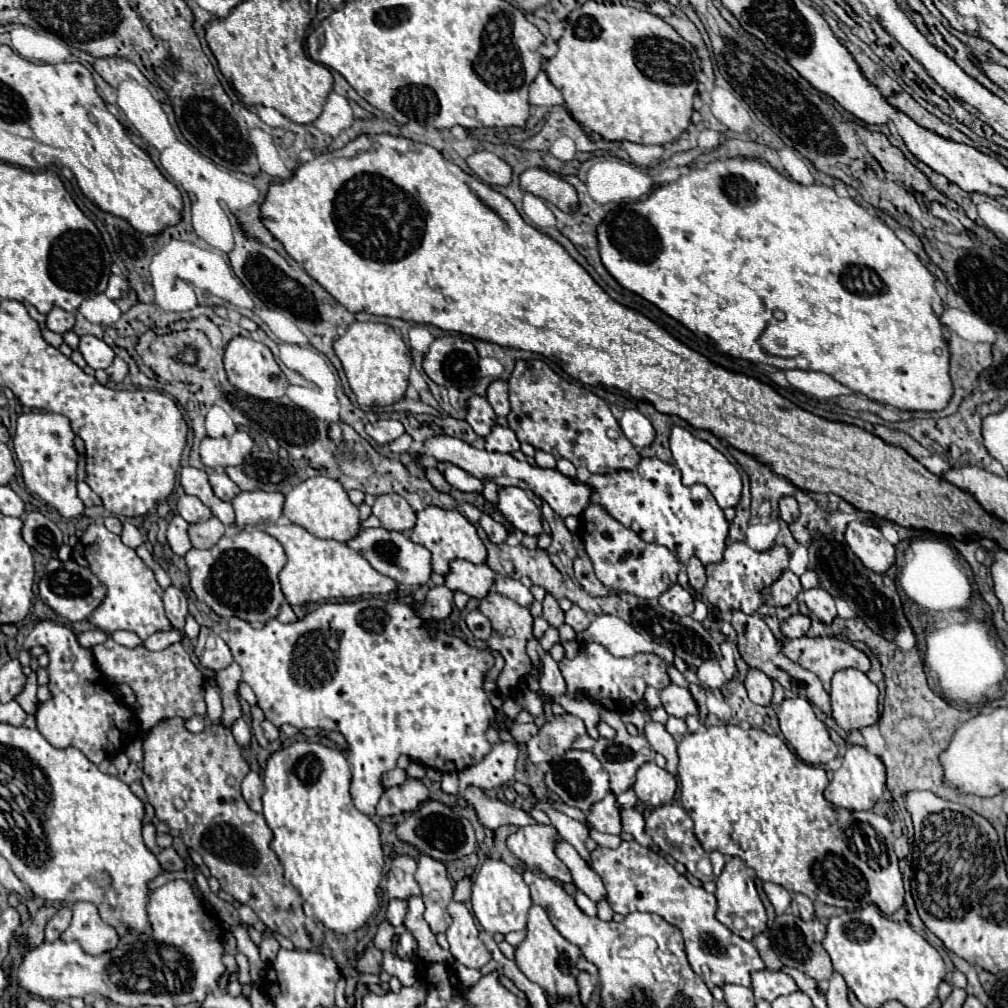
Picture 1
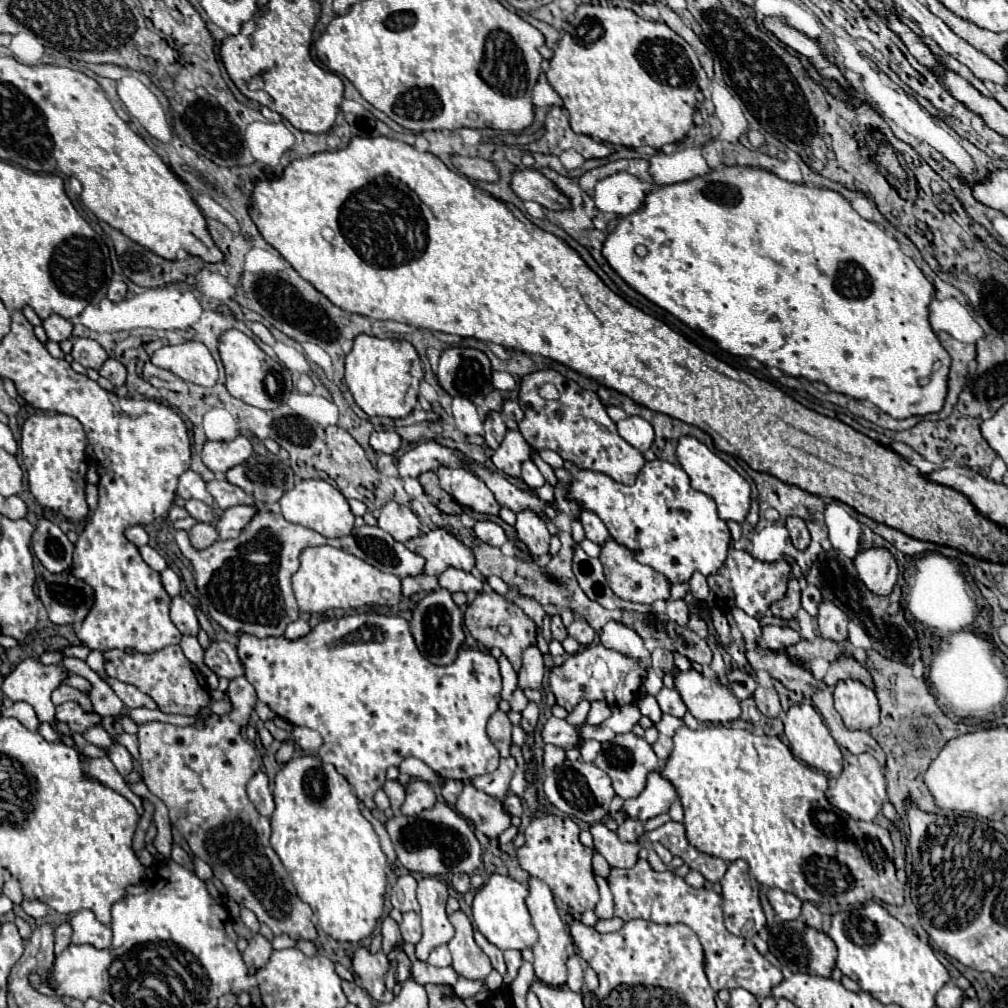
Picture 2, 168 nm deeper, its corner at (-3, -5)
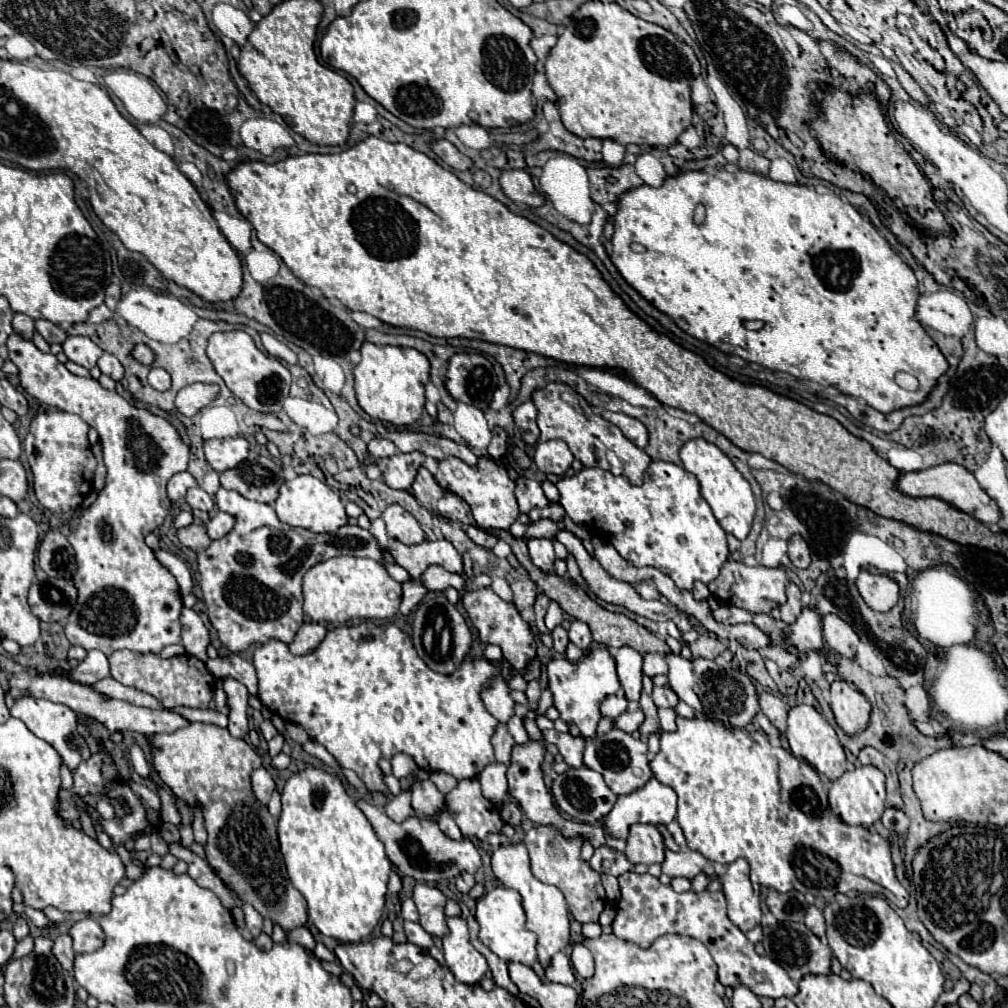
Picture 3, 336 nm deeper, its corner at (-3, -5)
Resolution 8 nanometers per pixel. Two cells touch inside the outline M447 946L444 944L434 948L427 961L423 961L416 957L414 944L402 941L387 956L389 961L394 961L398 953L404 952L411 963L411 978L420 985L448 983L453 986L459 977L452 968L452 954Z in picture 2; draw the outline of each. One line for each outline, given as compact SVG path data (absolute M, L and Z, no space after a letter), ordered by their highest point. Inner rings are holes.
M402 941L392 948L392 951L387 954L389 961L394 961L397 954L404 952L408 956L411 963L411 978L420 985L425 984L449 984L453 986L459 978L451 966L440 967L432 966L428 961L419 960L416 957L415 945L409 942Z
M440 945L434 948L430 955L428 955L428 963L432 964L432 966L436 966L437 968L448 967L452 965L452 954L450 954L450 950L448 950L448 945Z

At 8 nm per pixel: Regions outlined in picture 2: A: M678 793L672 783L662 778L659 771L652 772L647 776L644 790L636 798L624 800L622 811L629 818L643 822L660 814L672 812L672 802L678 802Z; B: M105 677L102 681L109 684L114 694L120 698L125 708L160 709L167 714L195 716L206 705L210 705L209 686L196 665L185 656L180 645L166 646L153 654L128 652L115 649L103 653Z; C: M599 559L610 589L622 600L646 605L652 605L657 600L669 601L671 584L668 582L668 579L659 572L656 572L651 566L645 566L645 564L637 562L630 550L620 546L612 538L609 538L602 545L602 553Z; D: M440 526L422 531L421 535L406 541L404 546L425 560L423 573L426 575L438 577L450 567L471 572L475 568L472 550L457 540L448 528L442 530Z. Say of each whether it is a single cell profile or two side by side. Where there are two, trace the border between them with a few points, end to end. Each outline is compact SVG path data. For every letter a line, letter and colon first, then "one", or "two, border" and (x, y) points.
A: one
B: two, border (107, 676), (109, 675), (135, 685), (146, 693), (159, 707)
C: one
D: one

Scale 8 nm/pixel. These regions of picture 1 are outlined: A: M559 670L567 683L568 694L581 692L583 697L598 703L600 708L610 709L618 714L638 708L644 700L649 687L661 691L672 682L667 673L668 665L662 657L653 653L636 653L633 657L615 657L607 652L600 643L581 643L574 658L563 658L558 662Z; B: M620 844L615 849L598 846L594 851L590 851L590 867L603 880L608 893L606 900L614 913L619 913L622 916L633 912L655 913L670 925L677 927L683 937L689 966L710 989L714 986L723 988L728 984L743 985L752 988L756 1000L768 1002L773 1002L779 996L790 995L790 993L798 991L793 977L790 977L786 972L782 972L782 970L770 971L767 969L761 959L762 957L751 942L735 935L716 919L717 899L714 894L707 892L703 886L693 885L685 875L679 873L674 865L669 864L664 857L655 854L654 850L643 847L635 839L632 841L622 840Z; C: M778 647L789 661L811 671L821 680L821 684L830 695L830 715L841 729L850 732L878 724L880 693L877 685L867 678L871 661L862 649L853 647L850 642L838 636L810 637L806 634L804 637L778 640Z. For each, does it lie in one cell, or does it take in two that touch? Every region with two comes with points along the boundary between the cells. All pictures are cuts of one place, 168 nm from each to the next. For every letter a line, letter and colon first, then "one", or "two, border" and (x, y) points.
A: one
B: two, border (765, 968), (755, 970), (750, 974), (750, 986)
C: two, border (865, 674), (858, 668), (853, 667), (838, 669), (831, 677), (829, 693)

